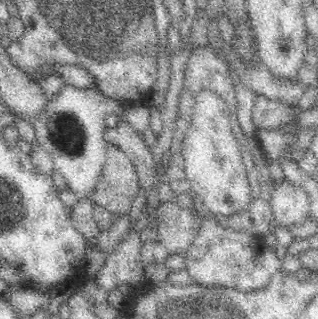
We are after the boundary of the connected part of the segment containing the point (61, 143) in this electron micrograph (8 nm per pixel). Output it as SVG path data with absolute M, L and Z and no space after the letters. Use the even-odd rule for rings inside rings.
M66 84L60 95L50 100L30 121L35 141L50 154L55 172L64 177L67 188L79 197L78 200L90 201L107 157L104 119L108 114L114 114L119 105L122 109L128 107L126 101L108 98L96 89L83 90Z

